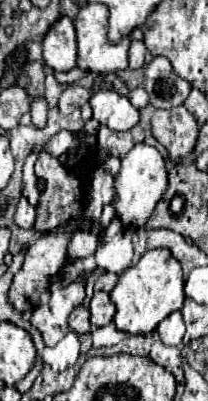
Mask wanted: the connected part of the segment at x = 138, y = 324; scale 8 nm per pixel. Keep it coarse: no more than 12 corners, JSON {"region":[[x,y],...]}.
{"region":[[150,249],[118,277],[114,325],[150,335],[182,309],[182,267]]}

